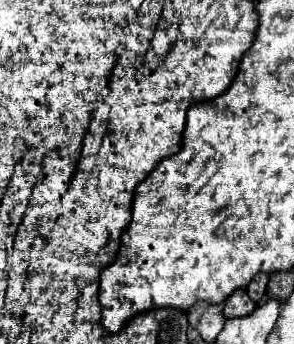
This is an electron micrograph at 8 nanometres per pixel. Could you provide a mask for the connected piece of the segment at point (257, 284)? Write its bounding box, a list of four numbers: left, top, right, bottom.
[247,274,269,302]

